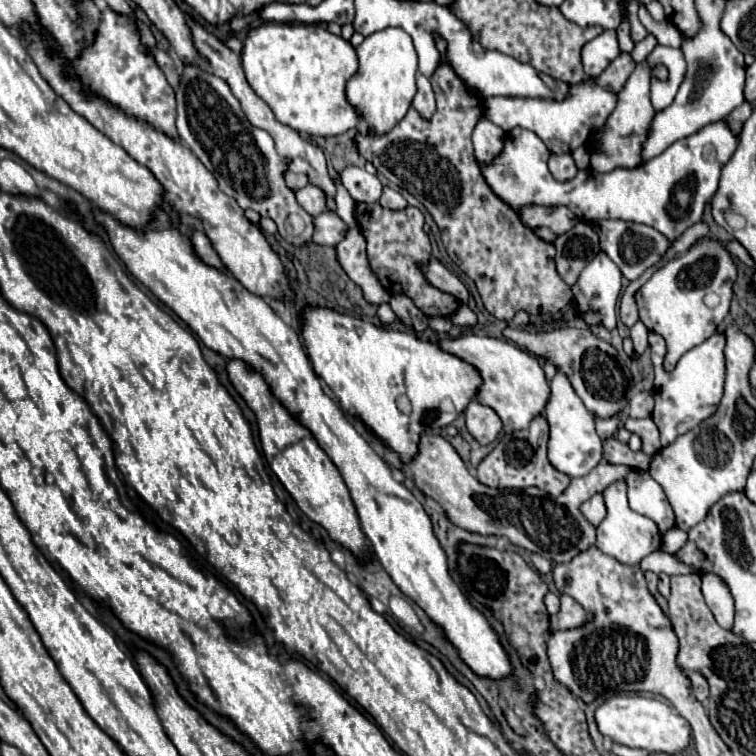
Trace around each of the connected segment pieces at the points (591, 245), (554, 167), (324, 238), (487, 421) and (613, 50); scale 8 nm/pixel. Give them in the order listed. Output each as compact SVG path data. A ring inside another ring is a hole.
M577 222L567 234L555 238L555 266L565 284L573 286L581 270L595 258L599 248L599 236L587 222Z
M551 154L549 172L553 174L555 180L565 182L565 180L571 180L577 174L577 166L575 166L571 154Z
M331 210L315 216L313 226L315 226L315 234L311 242L321 246L337 246L345 238L345 232L347 232L345 222Z
M471 402L465 412L467 430L479 444L491 444L501 432L501 418L497 412L481 402Z
M605 30L597 38L589 40L581 50L581 62L587 76L599 76L621 54L617 44L617 32Z

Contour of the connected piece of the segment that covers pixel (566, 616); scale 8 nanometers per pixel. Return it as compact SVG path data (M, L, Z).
M561 594L561 608L557 614L551 616L551 630L569 630L581 626L589 614L583 610L579 602L575 602L571 596Z

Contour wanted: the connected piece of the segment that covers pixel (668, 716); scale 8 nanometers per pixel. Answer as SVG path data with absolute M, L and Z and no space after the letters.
M621 692L608 696L605 702L595 712L599 732L603 736L609 736L611 740L629 746L629 748L641 748L647 752L667 752L667 754L681 754L687 750L691 742L691 726L689 722L675 714L667 704L647 698L638 692Z

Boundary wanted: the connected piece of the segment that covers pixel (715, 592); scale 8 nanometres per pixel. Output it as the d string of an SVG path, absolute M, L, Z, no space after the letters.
M703 574L703 596L707 606L711 608L715 620L725 630L731 630L733 626L733 598L727 590L727 584L717 574Z

